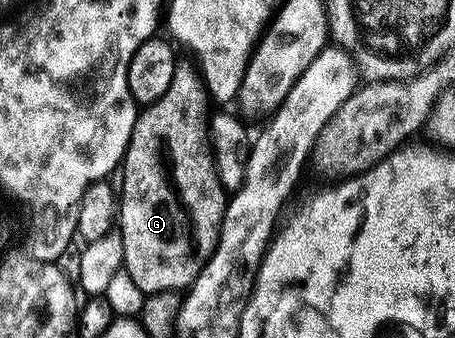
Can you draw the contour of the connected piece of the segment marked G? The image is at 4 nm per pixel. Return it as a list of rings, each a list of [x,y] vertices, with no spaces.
[[[185,62],[180,63],[175,72],[175,77],[171,81],[165,94],[162,94],[161,98],[158,98],[158,100],[152,104],[146,105],[146,107],[136,115],[131,141],[127,147],[127,152],[123,155],[123,163],[121,165],[123,188],[121,184],[117,231],[120,236],[122,236],[124,244],[123,268],[131,275],[133,282],[137,282],[137,286],[141,286],[144,294],[150,294],[152,292],[173,292],[190,288],[191,283],[194,282],[197,274],[203,268],[203,263],[211,257],[211,251],[213,251],[215,244],[219,241],[219,227],[223,222],[223,215],[227,209],[229,196],[223,184],[219,181],[219,172],[215,169],[215,158],[209,143],[209,111],[207,112],[209,93],[207,85],[204,84],[202,75],[197,74],[196,69],[192,67],[192,65],[191,68],[185,64]]]

